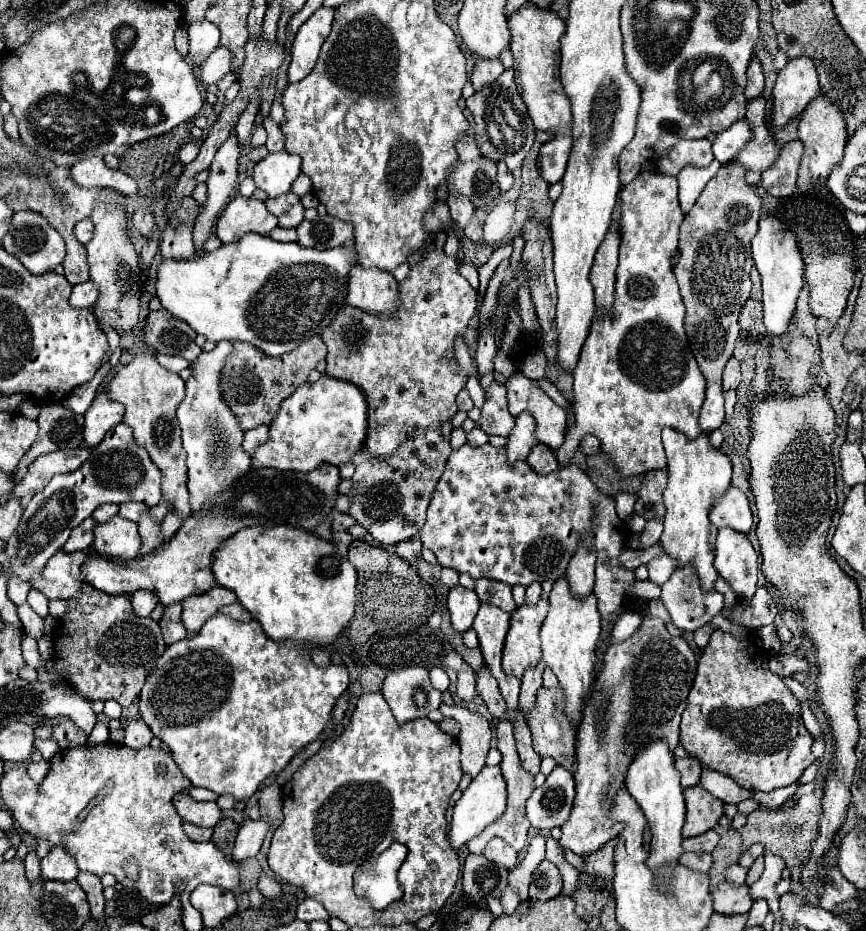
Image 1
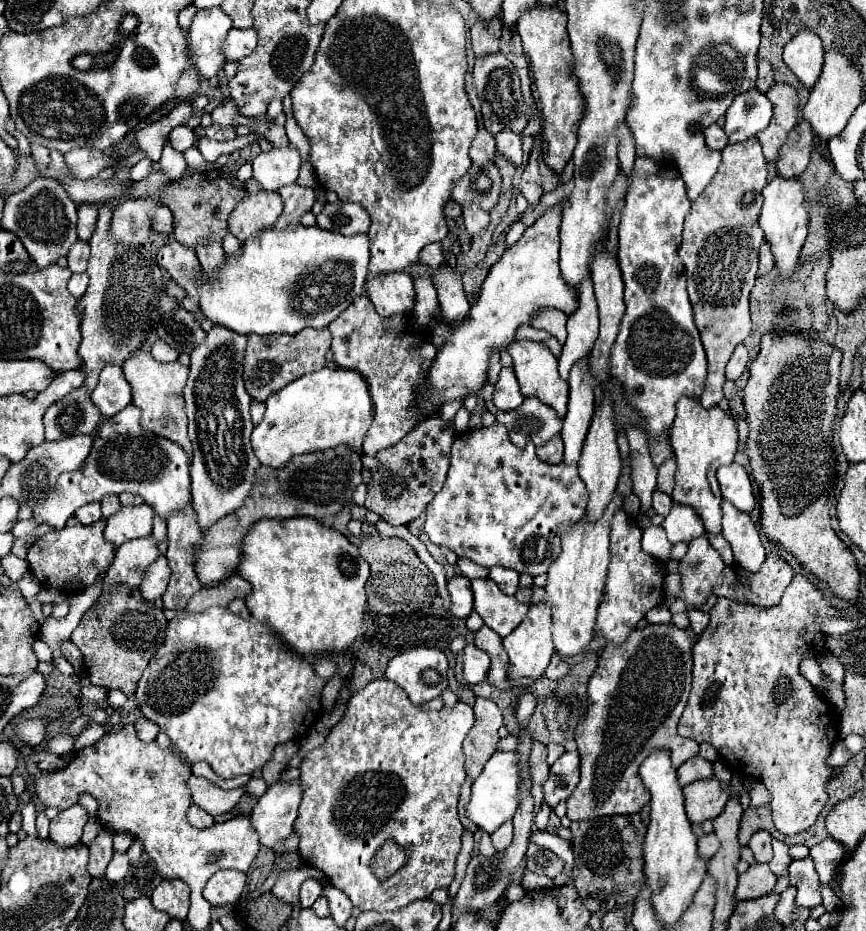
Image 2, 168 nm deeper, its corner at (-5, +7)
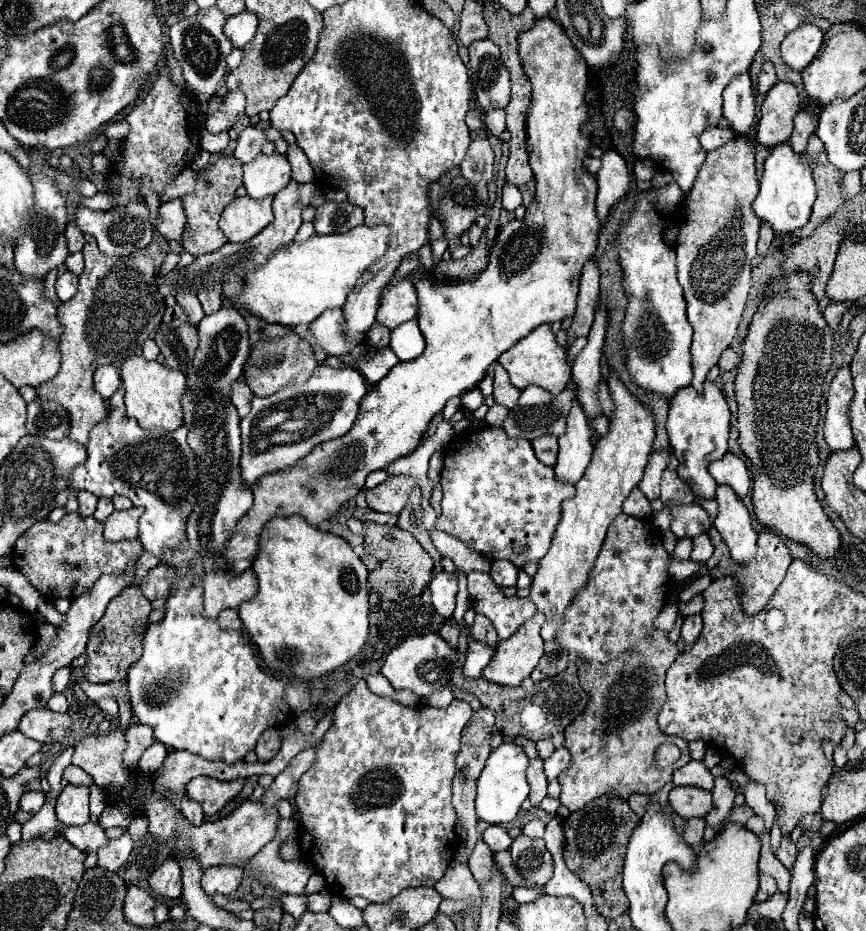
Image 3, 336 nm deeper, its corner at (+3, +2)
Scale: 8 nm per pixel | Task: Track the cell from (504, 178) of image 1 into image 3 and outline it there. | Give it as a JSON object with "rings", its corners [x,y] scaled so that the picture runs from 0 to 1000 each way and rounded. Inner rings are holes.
{"rings":[[[565,118],[560,122],[560,135],[565,144],[576,148],[581,153],[581,142],[583,142],[583,120],[581,118]]]}

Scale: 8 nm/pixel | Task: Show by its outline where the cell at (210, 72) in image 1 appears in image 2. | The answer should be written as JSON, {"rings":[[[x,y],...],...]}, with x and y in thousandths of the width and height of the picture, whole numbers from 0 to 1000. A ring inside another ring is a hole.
{"rings":[[[292,29],[288,31],[267,31],[260,48],[258,48],[258,59],[262,66],[278,66],[285,61],[297,48],[297,33]]]}

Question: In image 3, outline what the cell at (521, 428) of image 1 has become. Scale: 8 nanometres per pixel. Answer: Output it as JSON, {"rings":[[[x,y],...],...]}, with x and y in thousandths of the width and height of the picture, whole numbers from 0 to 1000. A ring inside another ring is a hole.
{"rings":[[[662,408],[657,410],[657,415],[650,419],[650,423],[645,425],[636,425],[634,421],[627,421],[627,417],[606,417],[599,425],[599,432],[592,440],[588,440],[588,447],[581,453],[581,462],[588,470],[606,470],[606,473],[618,473],[622,468],[629,466],[639,466],[639,468],[648,468],[652,464],[652,449],[659,440],[664,427],[664,415]]]}

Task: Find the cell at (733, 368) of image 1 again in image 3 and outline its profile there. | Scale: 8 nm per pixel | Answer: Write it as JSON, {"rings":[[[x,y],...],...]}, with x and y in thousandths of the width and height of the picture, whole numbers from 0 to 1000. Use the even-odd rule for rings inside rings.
{"rings":[[[839,374],[839,376],[833,380],[828,393],[830,393],[833,397],[839,397],[839,400],[842,400],[842,397],[846,397],[851,391],[853,391],[853,382],[851,382],[851,378],[849,378],[846,374]]]}

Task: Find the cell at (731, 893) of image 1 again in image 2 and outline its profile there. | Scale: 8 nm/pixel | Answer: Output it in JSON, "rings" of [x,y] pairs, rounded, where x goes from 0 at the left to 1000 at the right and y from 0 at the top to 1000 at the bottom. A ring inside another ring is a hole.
{"rings":[[[872,927],[867,929],[860,938],[853,940],[853,951],[851,951],[851,966],[874,966],[881,961],[888,961],[897,948],[897,942],[890,938],[886,927]]]}

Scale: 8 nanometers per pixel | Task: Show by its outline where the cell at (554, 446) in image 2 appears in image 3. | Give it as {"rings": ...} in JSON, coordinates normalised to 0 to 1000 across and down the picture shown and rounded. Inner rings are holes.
{"rings":[[[627,468],[615,473],[615,483],[622,496],[632,498],[632,501],[641,501],[643,496],[643,470],[641,468]]]}

